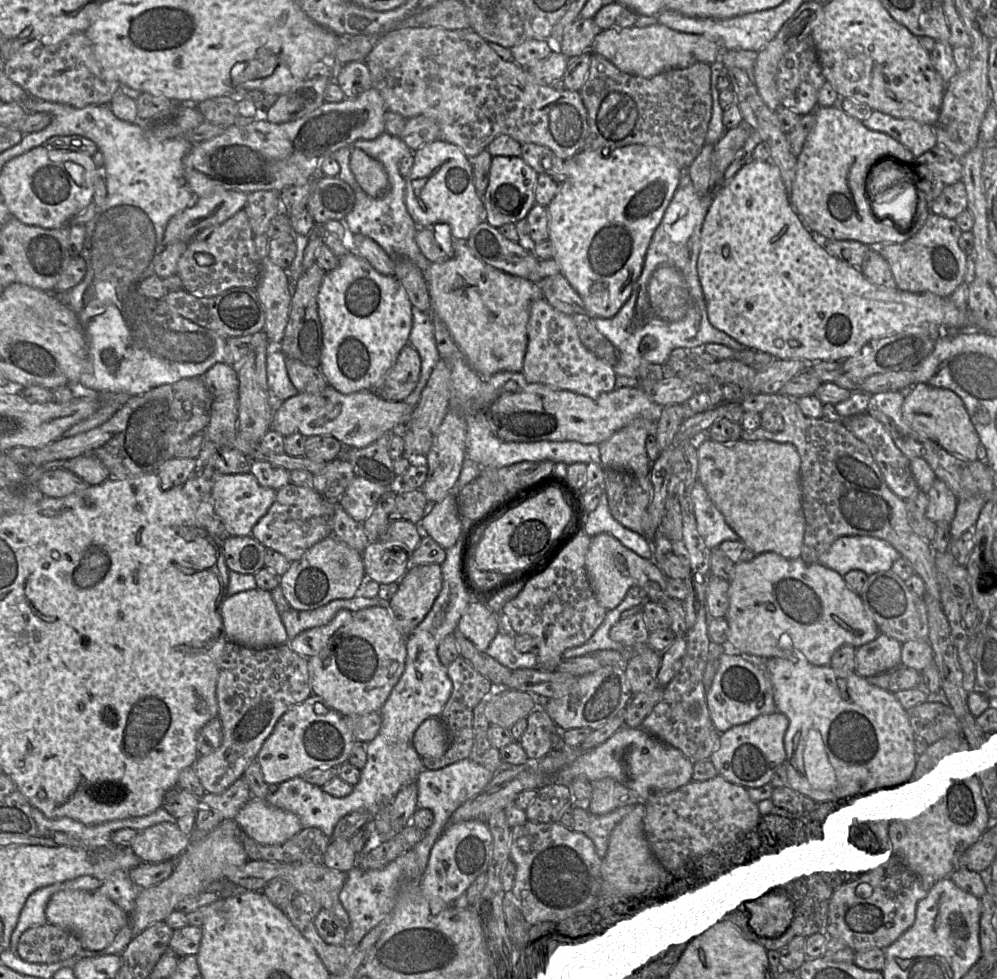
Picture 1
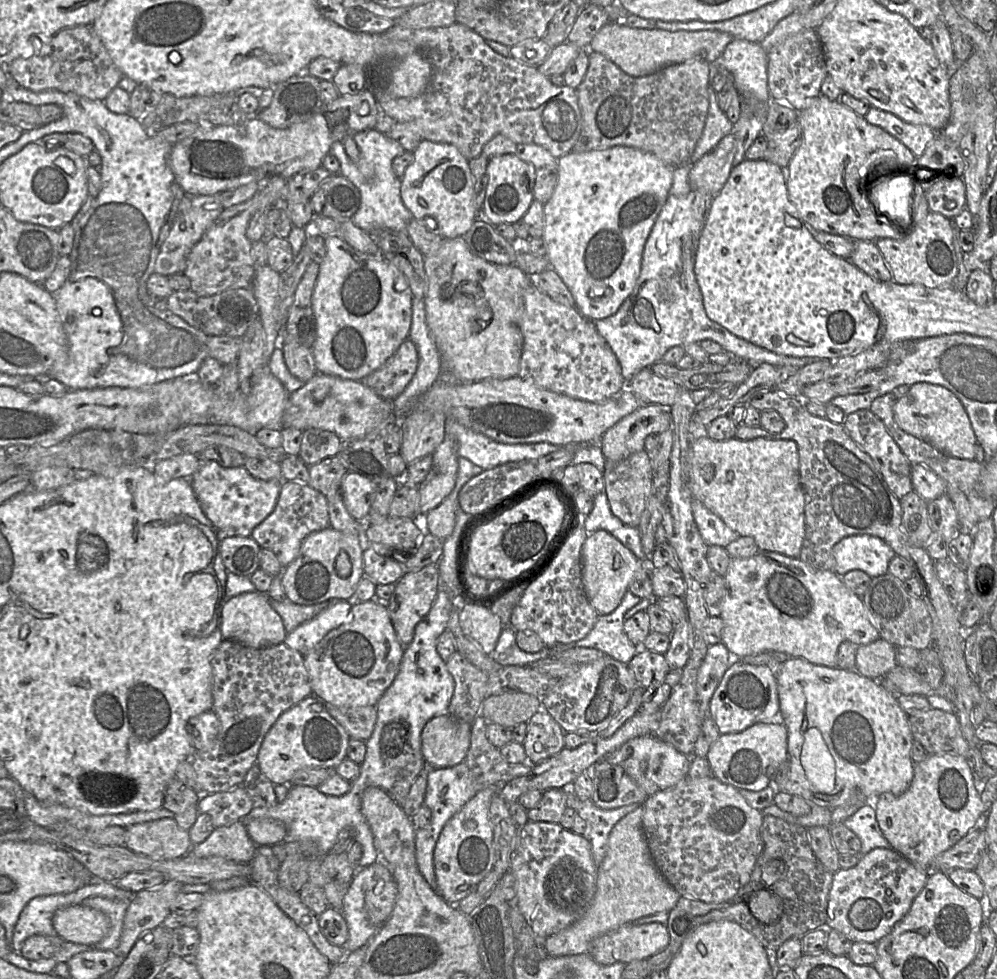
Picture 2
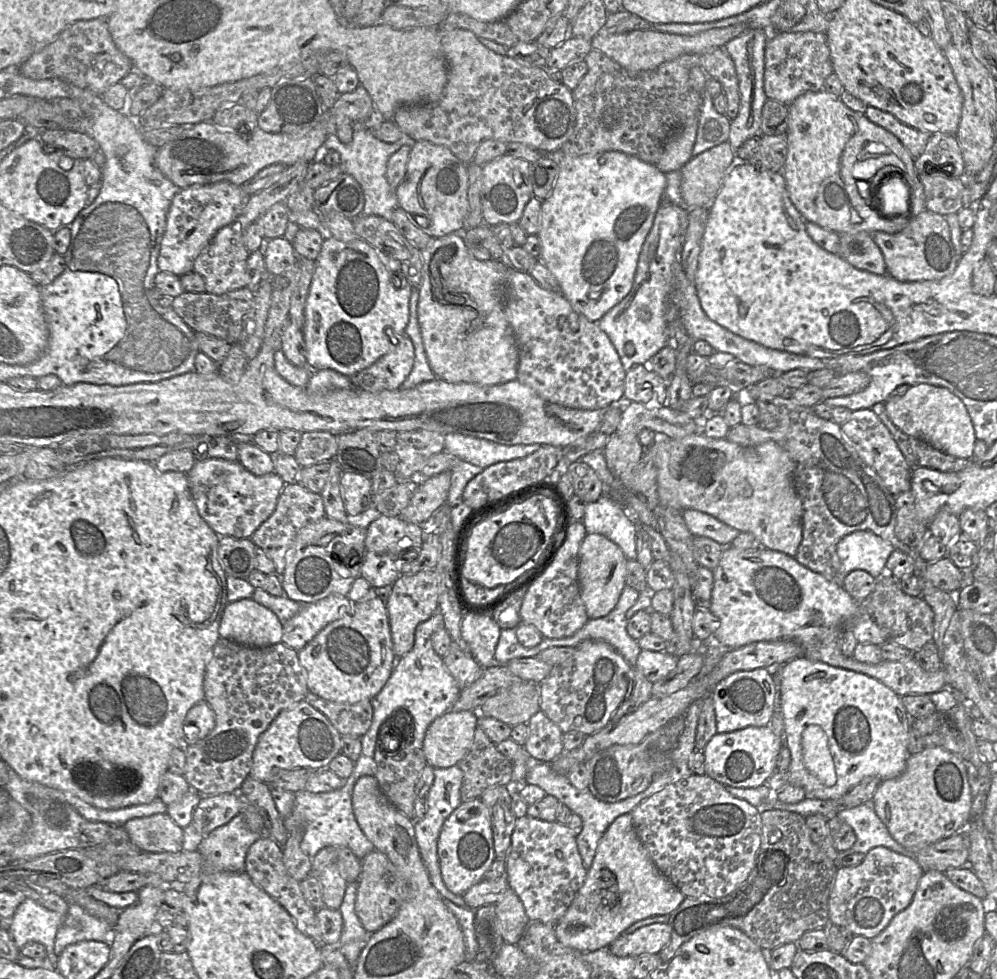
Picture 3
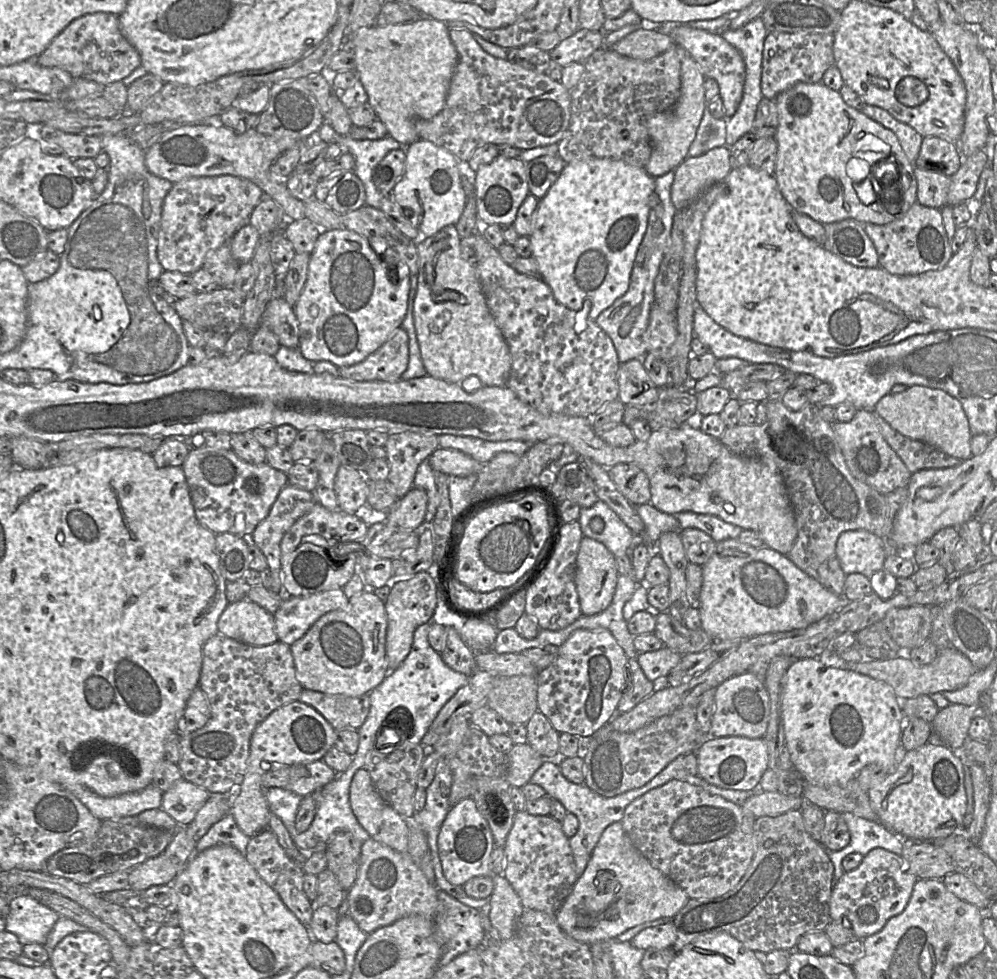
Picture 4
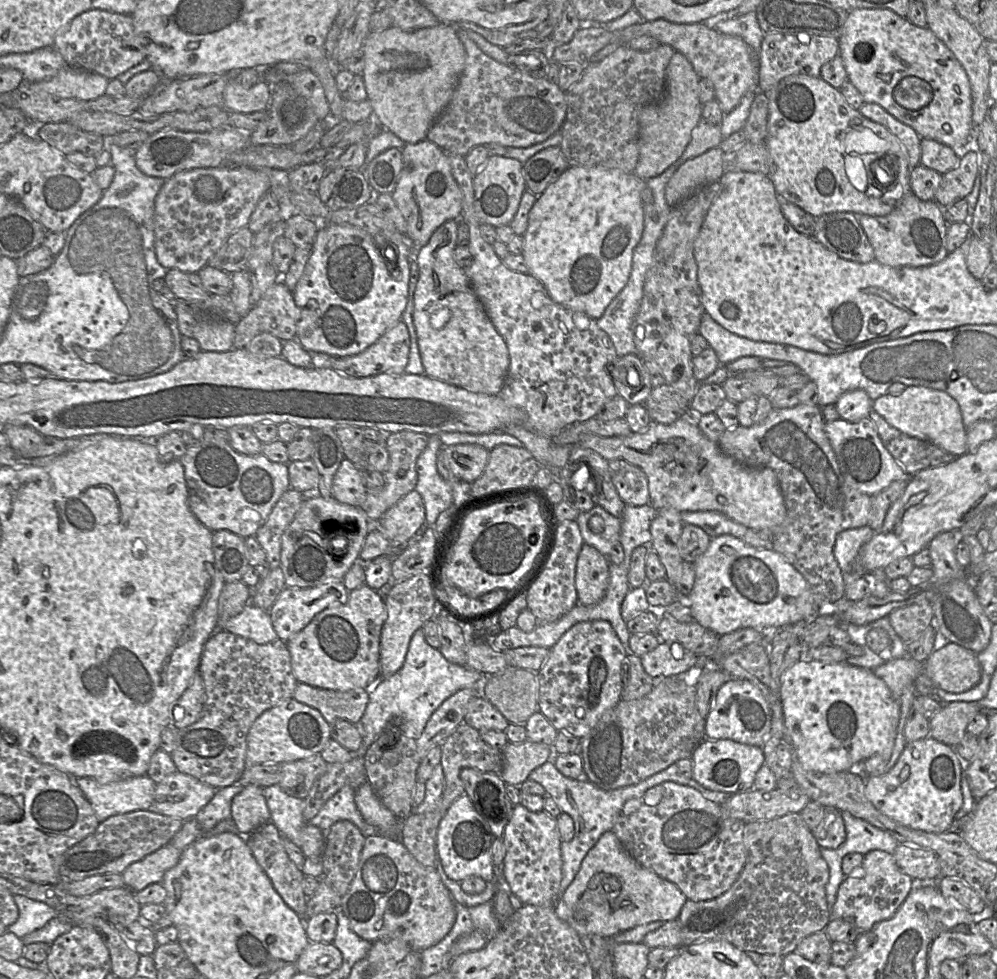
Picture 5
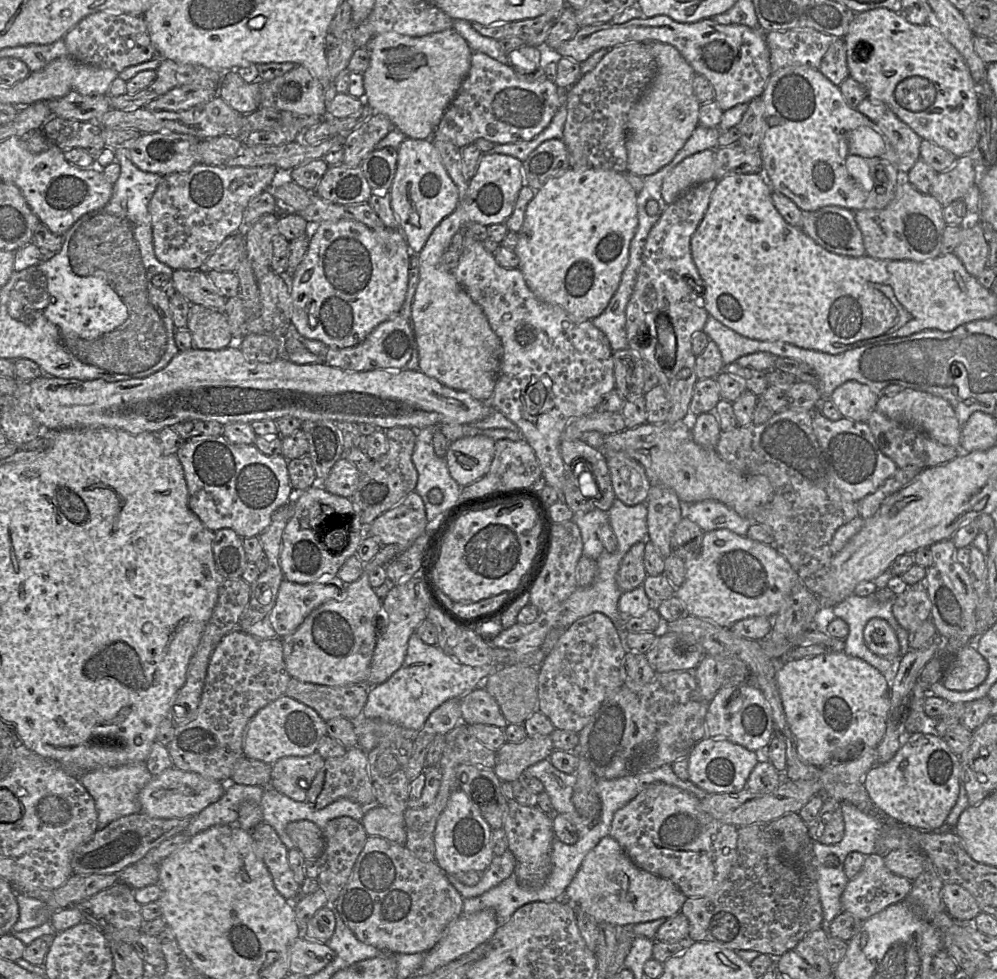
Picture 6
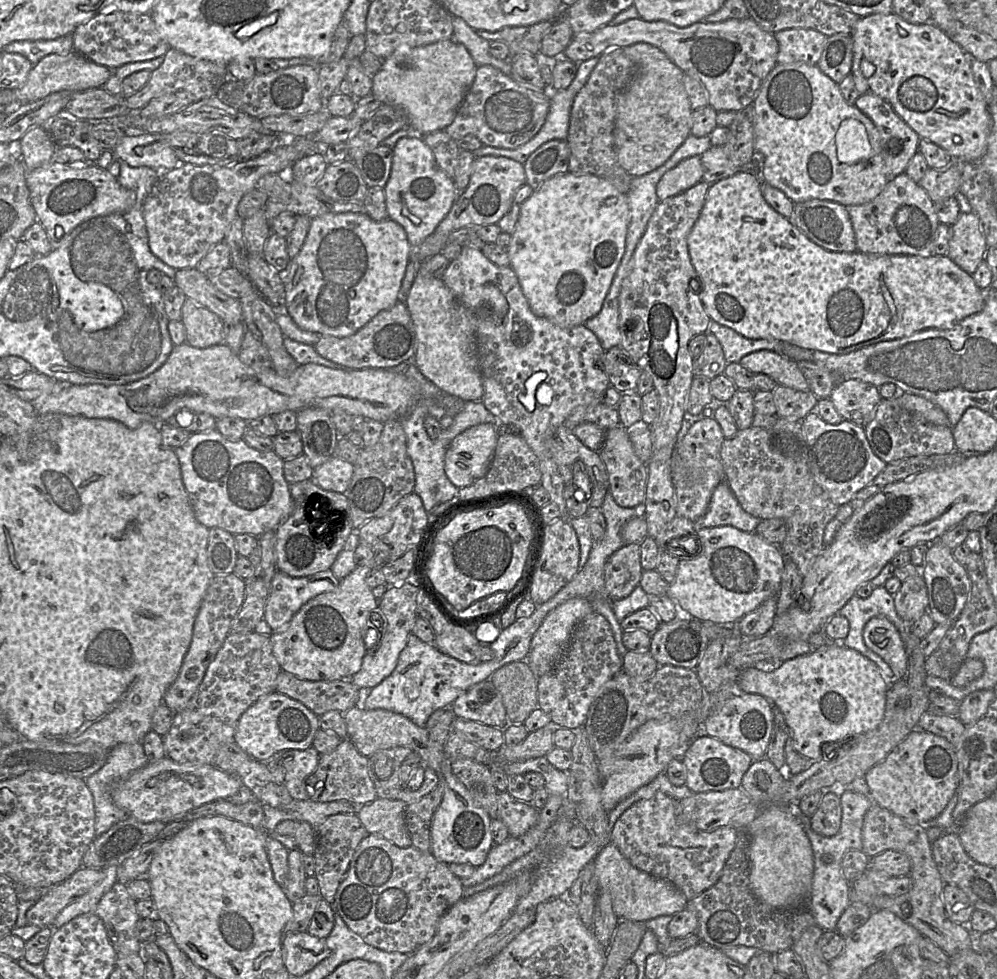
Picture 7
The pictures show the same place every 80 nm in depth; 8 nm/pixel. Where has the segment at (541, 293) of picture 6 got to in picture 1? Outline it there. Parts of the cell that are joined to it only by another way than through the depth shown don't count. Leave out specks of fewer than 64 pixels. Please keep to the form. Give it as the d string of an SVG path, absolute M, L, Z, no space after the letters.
M642 144L610 150L581 150L565 160L567 178L547 206L553 259L584 302L590 317L612 318L629 299L648 246L679 187L682 169L661 149Z

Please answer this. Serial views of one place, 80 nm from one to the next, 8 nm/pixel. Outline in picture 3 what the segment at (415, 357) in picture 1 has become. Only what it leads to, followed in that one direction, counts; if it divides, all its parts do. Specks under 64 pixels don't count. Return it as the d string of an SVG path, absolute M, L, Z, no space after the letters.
M405 334L394 349L380 357L368 368L349 377L356 388L371 393L396 390L401 387L413 369L415 350Z

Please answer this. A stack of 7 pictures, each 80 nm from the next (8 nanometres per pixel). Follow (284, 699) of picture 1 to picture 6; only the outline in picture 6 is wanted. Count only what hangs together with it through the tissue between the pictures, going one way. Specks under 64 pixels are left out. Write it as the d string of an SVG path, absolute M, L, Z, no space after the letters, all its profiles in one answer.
M235 629L222 638L211 654L205 684L195 716L184 725L175 727L174 736L165 747L173 766L201 776L227 783L235 763L244 756L243 736L248 722L263 707L285 695L291 677L283 658L282 640L279 637L261 639L241 629Z

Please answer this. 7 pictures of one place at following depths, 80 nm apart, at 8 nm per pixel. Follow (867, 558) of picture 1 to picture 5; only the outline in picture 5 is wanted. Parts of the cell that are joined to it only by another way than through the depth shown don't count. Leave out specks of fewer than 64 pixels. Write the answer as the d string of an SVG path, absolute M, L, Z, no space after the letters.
M869 526L846 529L836 536L834 556L839 567L845 574L866 575L869 572L858 571L857 560L859 551L873 536L874 530Z

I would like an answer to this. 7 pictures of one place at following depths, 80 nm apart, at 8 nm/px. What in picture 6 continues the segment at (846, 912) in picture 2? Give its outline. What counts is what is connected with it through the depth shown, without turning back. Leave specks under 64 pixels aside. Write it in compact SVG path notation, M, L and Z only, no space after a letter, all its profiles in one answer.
M873 853L865 857L861 871L848 881L841 895L842 911L851 913L865 921L890 905L906 899L912 889L912 881L892 873L885 866L884 856Z

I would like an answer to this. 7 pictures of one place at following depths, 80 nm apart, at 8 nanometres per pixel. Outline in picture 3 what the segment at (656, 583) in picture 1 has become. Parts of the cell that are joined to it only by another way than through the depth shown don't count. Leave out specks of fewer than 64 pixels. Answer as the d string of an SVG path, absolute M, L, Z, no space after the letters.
M586 534L578 552L578 579L581 598L589 619L606 616L616 606L626 586L627 558L622 550L601 534Z

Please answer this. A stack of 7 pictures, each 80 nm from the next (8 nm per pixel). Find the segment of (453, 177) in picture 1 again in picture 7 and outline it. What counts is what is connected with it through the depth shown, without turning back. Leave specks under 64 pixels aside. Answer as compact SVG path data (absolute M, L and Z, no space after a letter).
M418 134L400 138L393 147L391 172L384 193L388 218L403 227L411 247L435 231L459 196L453 180L438 166L432 150Z

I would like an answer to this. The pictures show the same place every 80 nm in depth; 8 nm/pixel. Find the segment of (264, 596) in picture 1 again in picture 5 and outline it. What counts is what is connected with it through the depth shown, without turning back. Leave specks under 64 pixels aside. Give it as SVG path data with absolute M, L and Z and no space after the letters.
M247 604L239 614L230 618L223 630L252 640L257 644L267 644L278 638L269 611L253 604Z

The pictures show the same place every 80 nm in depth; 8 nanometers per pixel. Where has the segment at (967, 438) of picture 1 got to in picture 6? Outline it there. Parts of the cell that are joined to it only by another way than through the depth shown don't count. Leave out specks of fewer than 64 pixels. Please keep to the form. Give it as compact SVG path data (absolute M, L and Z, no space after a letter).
M904 388L893 396L880 394L875 410L907 426L920 427L928 436L941 444L960 448L962 426L950 403L942 397L912 388Z

